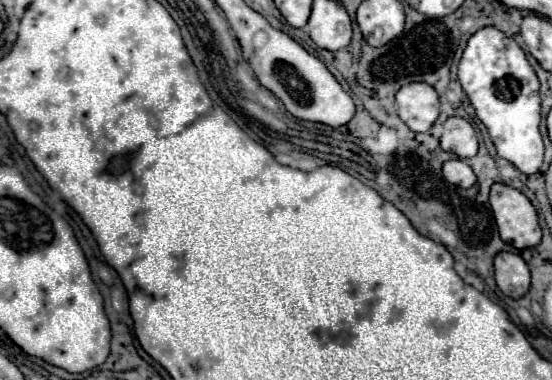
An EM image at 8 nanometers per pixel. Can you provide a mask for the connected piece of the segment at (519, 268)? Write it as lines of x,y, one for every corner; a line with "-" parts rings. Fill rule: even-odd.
499,252
495,256
495,280
503,294
511,298
521,298
529,290
529,268
519,254

